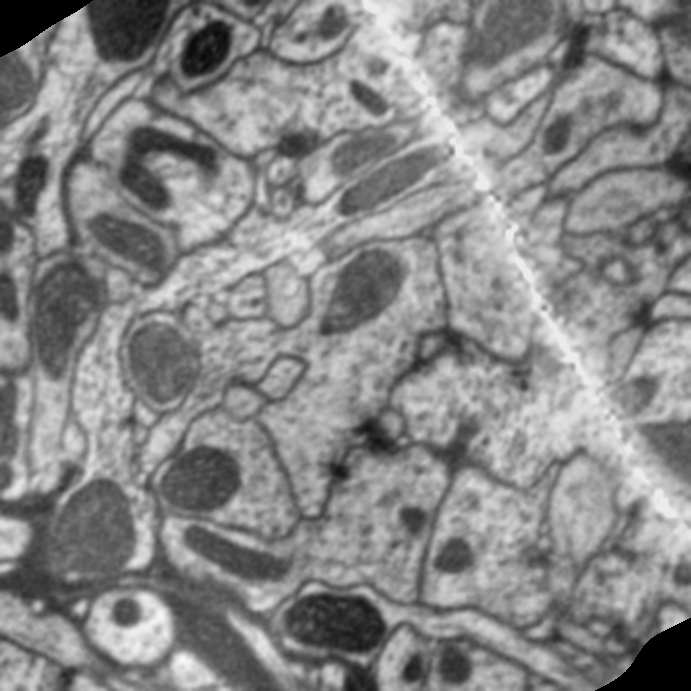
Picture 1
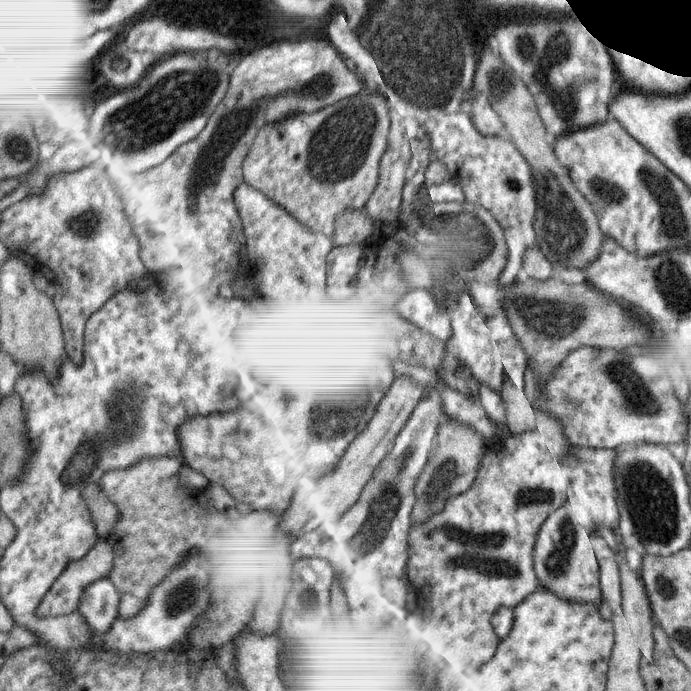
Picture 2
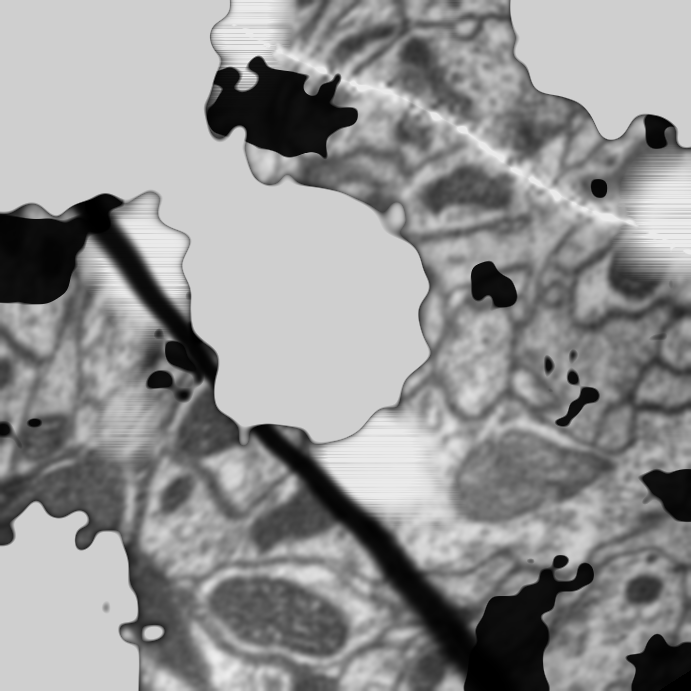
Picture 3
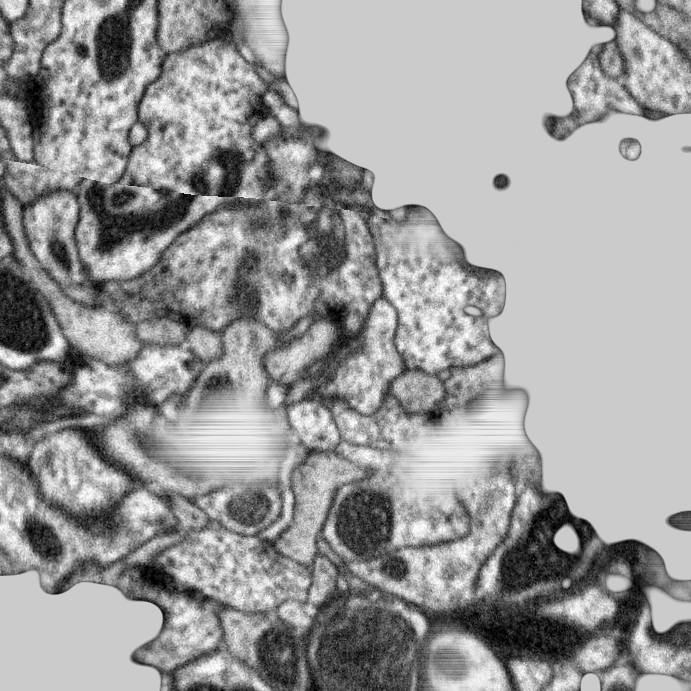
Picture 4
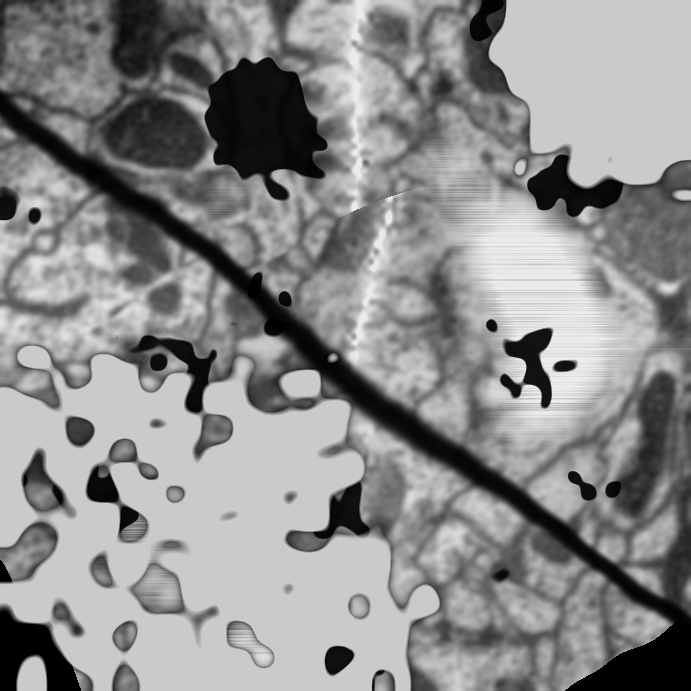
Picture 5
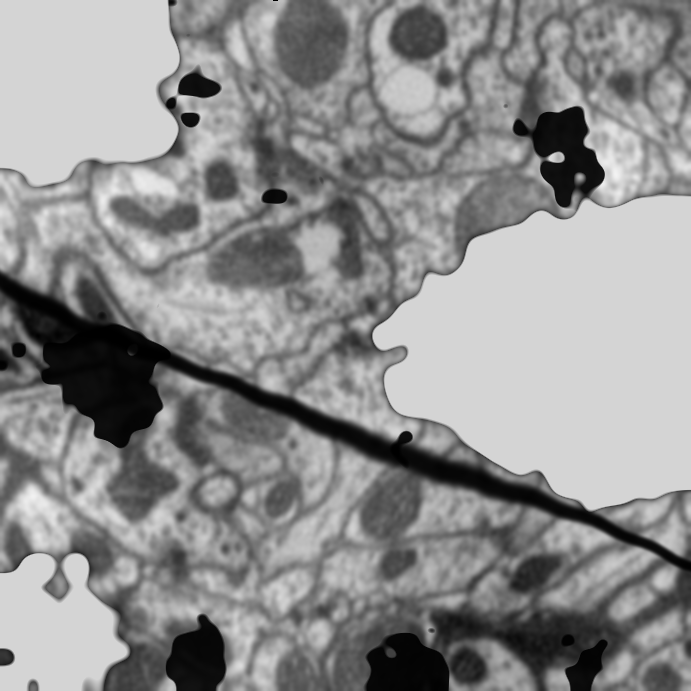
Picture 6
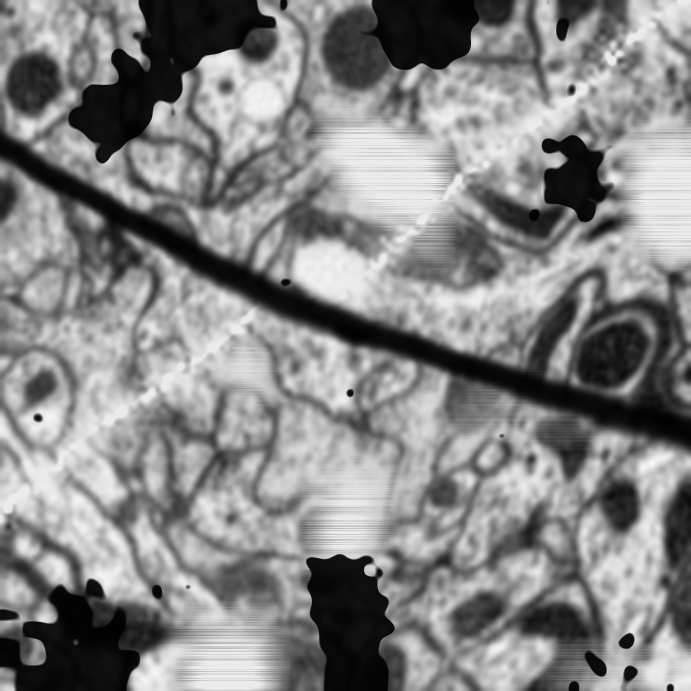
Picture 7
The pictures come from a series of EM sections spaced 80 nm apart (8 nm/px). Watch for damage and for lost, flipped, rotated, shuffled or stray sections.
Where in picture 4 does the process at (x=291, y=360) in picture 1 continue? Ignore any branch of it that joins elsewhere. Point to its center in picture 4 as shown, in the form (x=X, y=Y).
(x=308, y=424)

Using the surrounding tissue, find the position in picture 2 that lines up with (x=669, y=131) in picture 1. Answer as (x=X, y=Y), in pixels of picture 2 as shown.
(x=233, y=676)

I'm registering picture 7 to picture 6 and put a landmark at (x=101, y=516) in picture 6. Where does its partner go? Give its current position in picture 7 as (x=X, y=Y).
(x=605, y=451)

